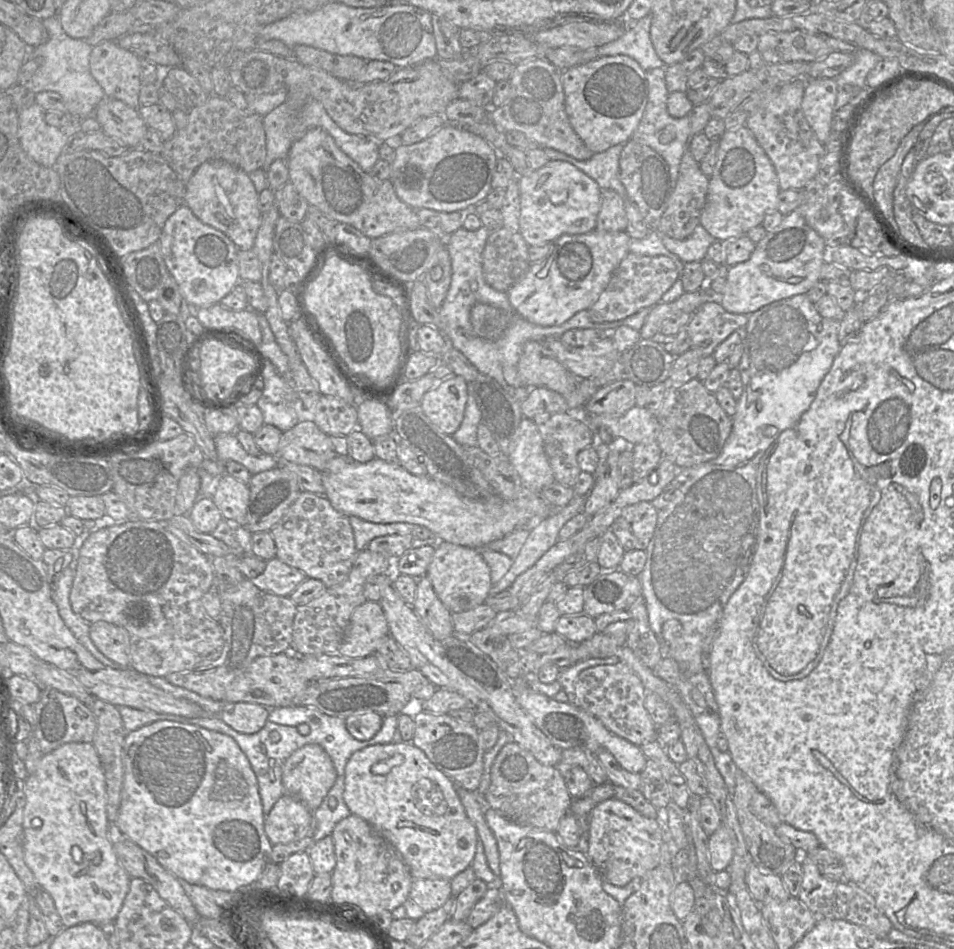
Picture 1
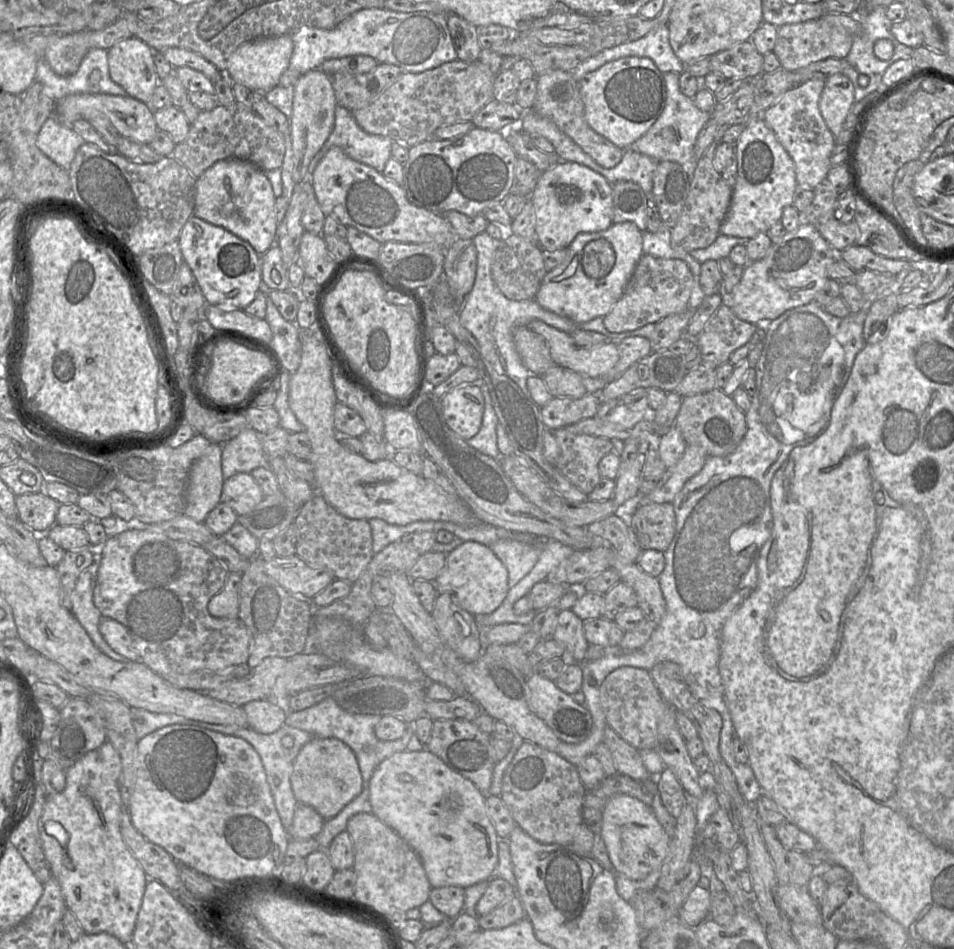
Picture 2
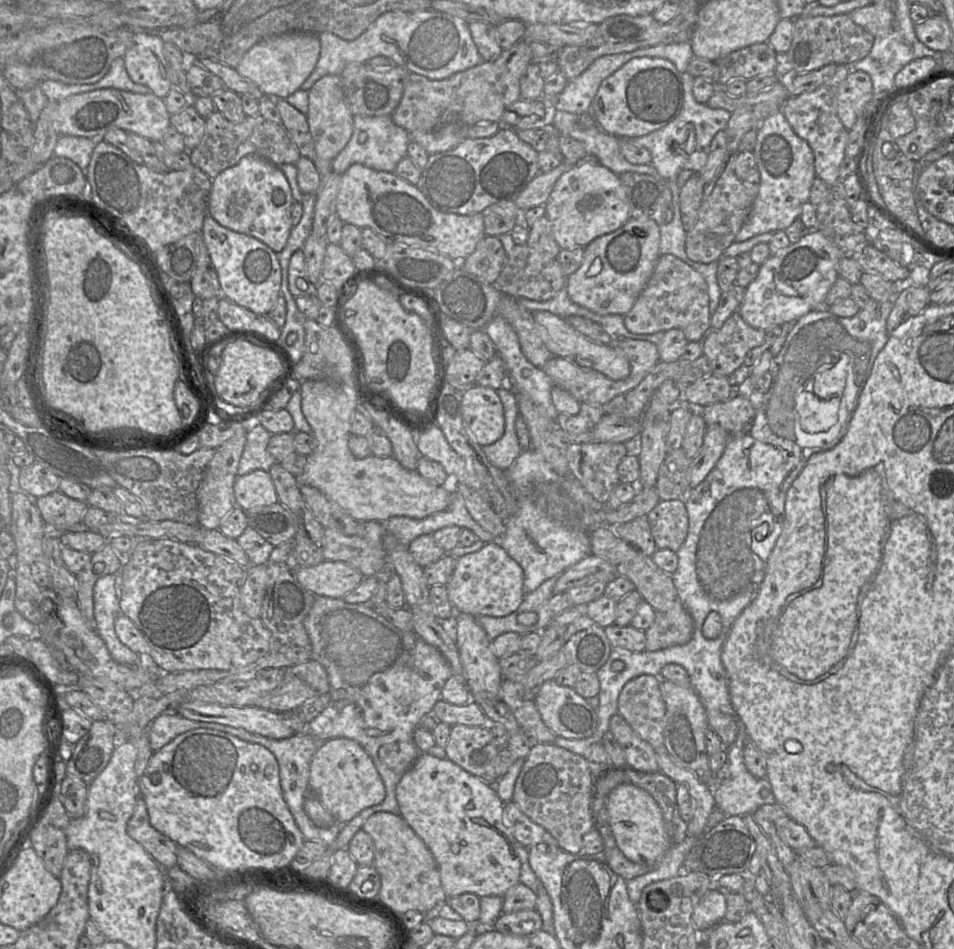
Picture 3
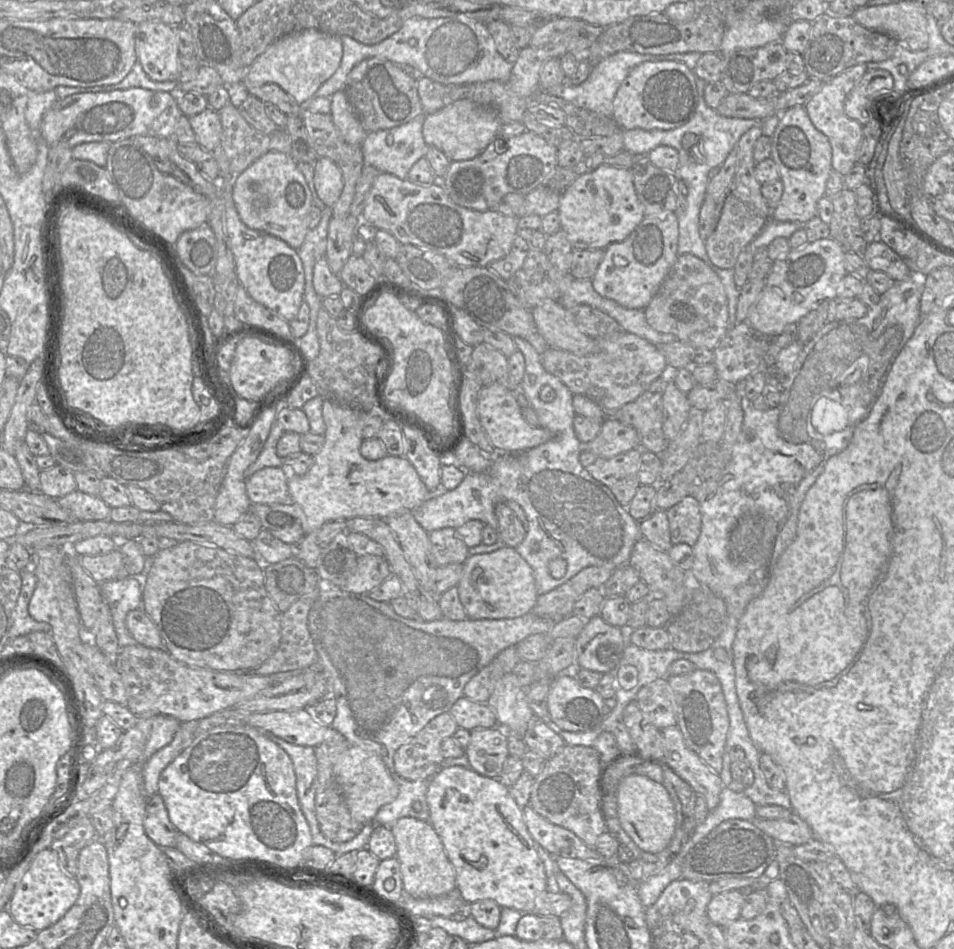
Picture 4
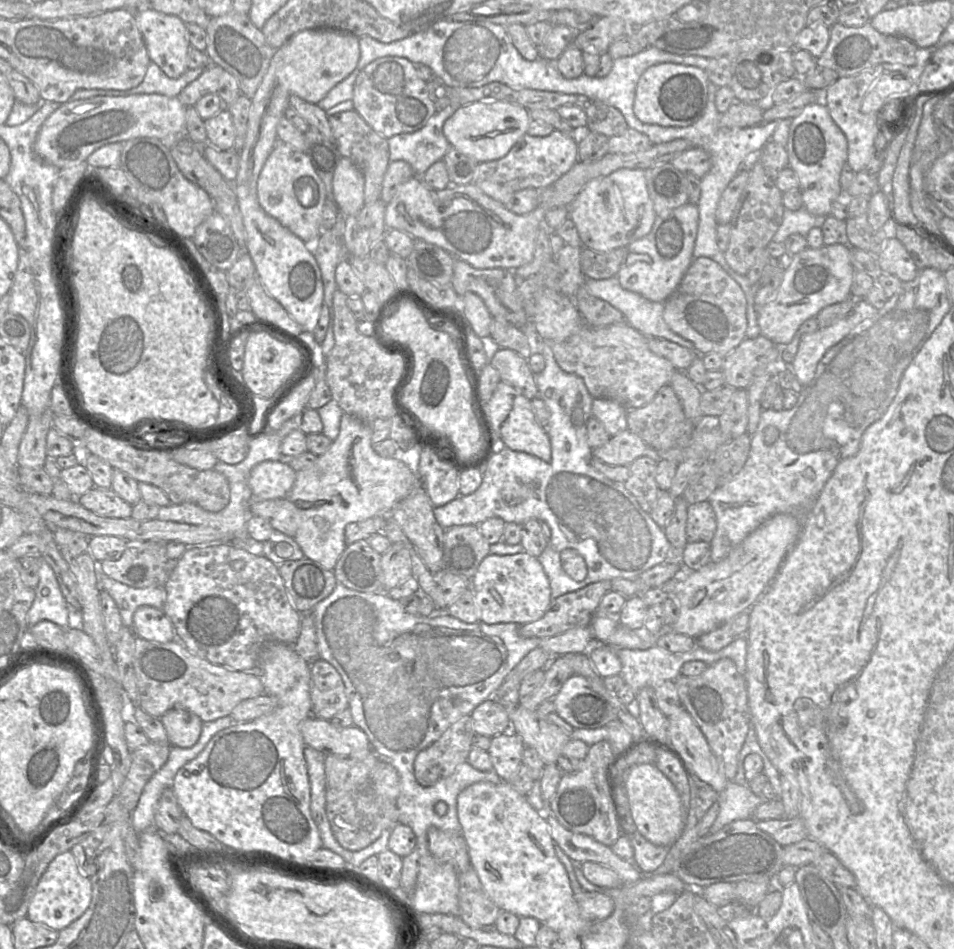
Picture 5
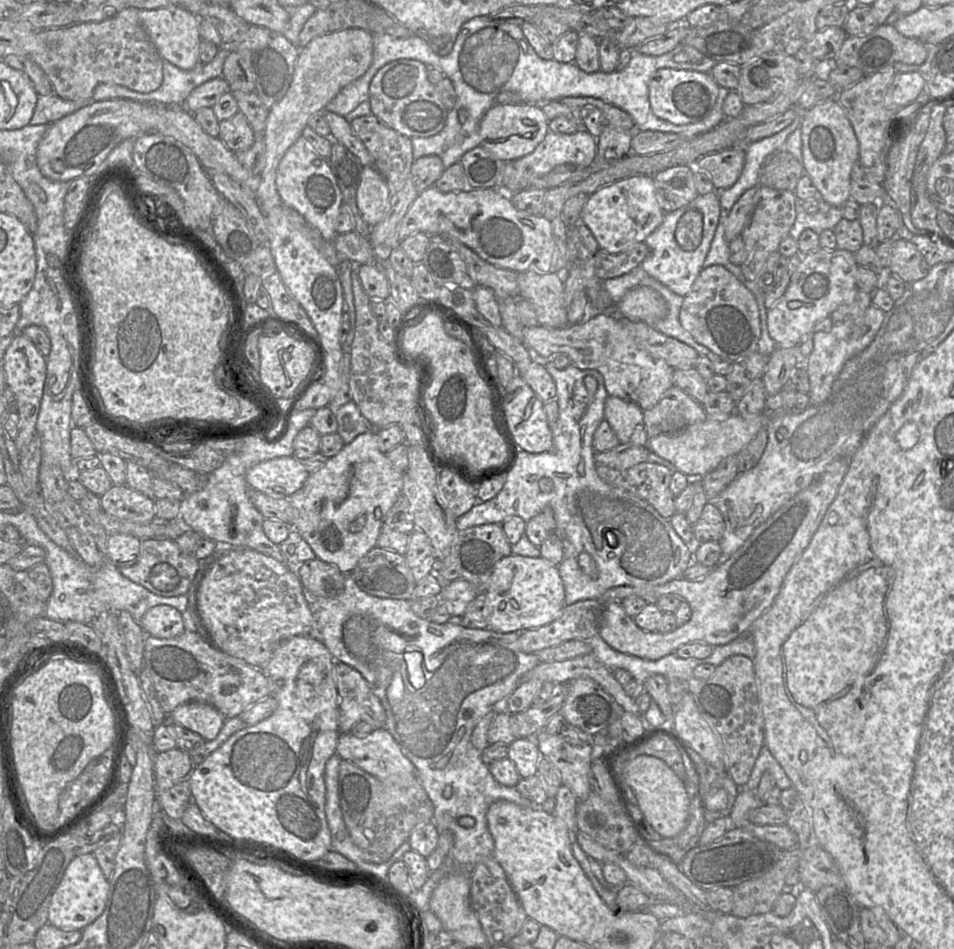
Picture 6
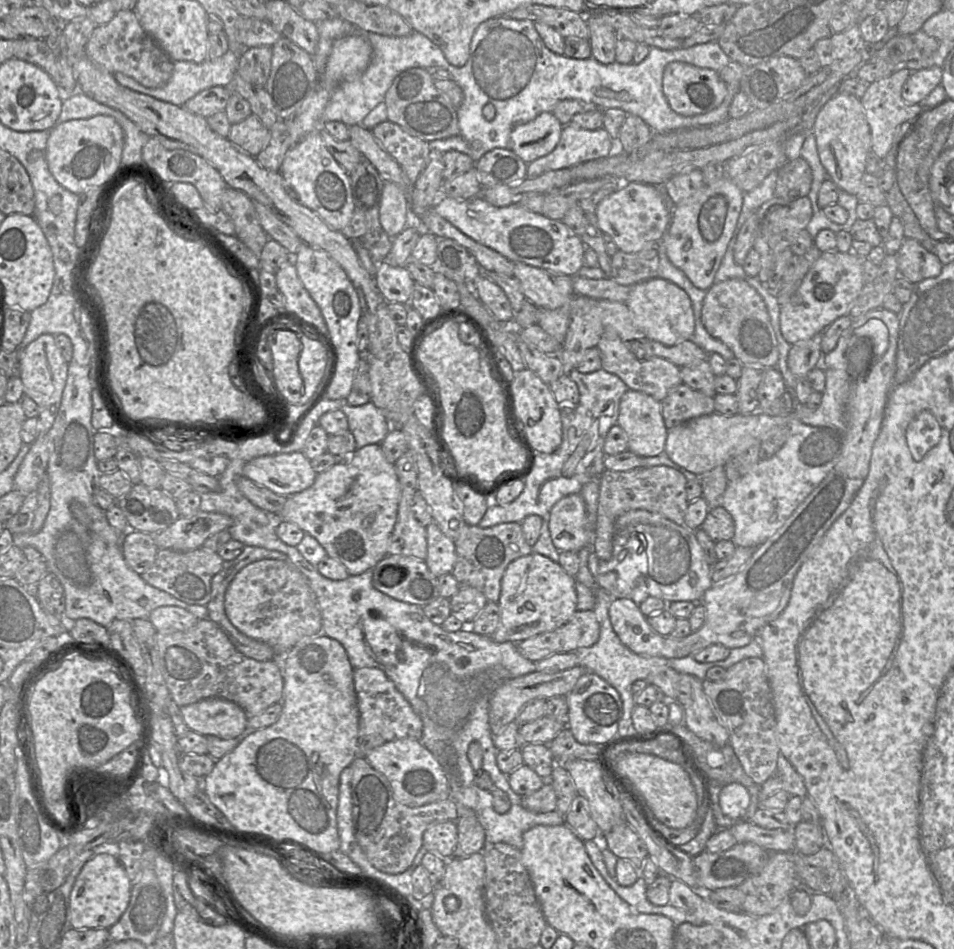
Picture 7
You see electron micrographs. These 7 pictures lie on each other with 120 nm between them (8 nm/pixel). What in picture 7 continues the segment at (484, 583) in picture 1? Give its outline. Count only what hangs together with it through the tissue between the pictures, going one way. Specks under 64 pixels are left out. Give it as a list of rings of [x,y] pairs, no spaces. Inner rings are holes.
[[[541,554],[529,555],[513,560],[501,579],[500,623],[490,636],[495,642],[518,643],[544,632],[552,631],[577,611],[576,579],[569,575],[558,562]]]

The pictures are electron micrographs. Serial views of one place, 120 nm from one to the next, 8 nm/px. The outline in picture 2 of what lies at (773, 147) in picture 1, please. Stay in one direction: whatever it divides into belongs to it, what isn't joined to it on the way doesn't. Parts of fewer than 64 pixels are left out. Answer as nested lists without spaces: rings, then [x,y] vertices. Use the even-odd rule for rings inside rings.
[[[818,79],[799,83],[761,114],[761,118],[793,159],[797,183],[803,189],[814,189],[823,183],[832,167],[830,156],[836,145],[835,137],[828,129],[819,109],[824,85],[825,80]]]

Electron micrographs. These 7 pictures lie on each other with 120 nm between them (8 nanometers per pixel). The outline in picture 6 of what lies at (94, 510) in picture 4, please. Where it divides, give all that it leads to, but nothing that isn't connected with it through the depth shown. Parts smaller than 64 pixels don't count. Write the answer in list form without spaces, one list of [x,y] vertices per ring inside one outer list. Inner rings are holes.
[[[113,485],[99,496],[100,505],[107,514],[135,523],[150,523],[156,519],[155,500],[126,485]]]

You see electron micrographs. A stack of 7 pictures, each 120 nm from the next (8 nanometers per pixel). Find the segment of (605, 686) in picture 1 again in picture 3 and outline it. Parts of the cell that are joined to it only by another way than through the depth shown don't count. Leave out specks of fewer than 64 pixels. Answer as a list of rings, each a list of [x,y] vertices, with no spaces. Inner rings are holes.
[[[644,674],[628,681],[618,697],[617,714],[655,750],[664,749],[666,707],[659,676]]]

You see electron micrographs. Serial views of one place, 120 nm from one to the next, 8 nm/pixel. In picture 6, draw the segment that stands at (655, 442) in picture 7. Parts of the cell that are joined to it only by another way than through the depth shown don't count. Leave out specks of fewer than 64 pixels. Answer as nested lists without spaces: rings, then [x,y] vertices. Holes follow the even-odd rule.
[[[609,395],[605,403],[605,419],[620,443],[647,445],[650,437],[644,423],[644,410],[637,403]]]

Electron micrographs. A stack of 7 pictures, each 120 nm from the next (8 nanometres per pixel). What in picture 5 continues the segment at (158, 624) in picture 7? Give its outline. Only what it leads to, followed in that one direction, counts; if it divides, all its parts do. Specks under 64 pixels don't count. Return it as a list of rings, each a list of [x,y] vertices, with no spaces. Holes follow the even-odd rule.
[[[141,606],[135,611],[132,630],[135,635],[151,642],[167,643],[176,639],[170,618],[163,609],[152,606]]]

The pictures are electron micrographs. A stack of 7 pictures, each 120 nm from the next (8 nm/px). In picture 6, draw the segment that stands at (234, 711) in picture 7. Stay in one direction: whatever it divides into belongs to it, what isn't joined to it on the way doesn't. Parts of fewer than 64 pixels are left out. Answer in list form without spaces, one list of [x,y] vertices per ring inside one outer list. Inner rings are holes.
[[[202,702],[183,703],[169,714],[170,722],[196,732],[206,741],[216,738],[226,719],[216,708]]]

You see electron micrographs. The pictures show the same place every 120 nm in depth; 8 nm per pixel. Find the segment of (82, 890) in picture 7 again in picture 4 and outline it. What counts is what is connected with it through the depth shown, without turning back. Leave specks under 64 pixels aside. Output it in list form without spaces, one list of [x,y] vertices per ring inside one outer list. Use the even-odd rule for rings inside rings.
[[[49,848],[39,851],[33,857],[5,910],[21,926],[40,931],[57,923],[76,902],[79,893],[78,881],[62,871],[56,852]]]

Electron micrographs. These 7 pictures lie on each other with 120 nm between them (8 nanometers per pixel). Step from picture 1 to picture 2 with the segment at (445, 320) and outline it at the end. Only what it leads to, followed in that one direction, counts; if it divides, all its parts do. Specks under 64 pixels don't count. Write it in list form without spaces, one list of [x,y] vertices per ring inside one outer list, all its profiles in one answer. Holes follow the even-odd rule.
[[[483,232],[475,235],[472,241],[477,250],[476,279],[465,294],[464,304],[459,314],[460,322],[475,338],[483,362],[492,362],[499,373],[505,374],[511,378],[525,393],[529,393],[527,389],[527,380],[533,374],[531,374],[523,363],[514,344],[513,332],[518,325],[528,325],[528,323],[533,320],[542,320],[546,324],[569,334],[577,329],[598,332],[609,337],[615,343],[627,337],[634,336],[641,336],[649,339],[655,330],[656,324],[648,324],[632,331],[620,333],[609,332],[604,325],[603,317],[597,317],[583,323],[575,323],[567,317],[560,316],[544,309],[535,300],[511,300],[500,291],[491,276],[493,256],[501,244],[501,239]]]

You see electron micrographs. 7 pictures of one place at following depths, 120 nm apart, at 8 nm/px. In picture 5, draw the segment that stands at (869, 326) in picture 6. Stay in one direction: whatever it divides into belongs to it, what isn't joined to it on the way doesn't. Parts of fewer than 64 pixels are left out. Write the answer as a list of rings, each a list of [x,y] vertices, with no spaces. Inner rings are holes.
[[[876,316],[863,317],[860,323],[848,320],[844,323],[833,323],[829,326],[802,336],[798,351],[790,367],[803,385],[812,382],[816,377],[818,364],[827,351],[849,335],[855,335],[869,328]]]

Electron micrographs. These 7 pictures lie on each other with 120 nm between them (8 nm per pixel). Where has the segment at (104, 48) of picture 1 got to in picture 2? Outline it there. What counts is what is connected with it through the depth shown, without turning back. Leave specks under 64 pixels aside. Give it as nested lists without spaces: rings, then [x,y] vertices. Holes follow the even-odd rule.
[[[133,36],[115,43],[107,52],[111,79],[130,97],[149,104],[160,83],[155,69],[157,53]]]

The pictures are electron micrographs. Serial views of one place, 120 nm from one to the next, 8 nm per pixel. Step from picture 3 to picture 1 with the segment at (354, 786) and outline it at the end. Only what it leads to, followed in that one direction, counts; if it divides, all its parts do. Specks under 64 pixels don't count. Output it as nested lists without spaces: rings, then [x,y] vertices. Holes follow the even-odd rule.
[[[307,744],[291,754],[283,764],[282,784],[285,792],[299,799],[311,811],[316,810],[334,786],[338,774],[330,756],[318,744]]]

